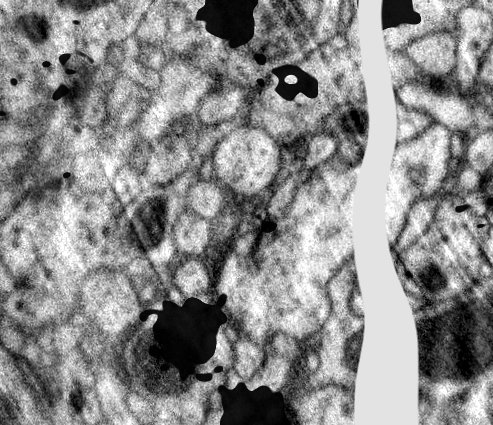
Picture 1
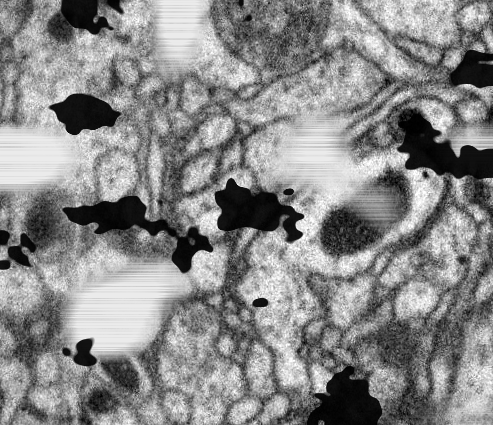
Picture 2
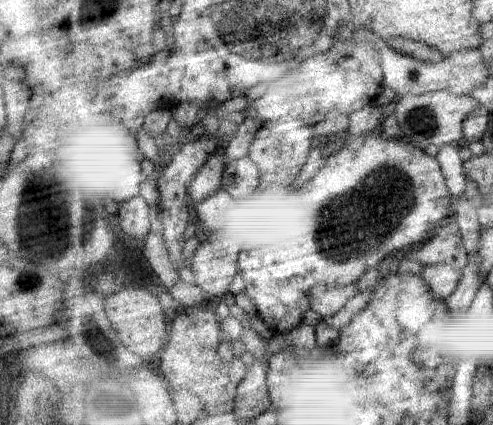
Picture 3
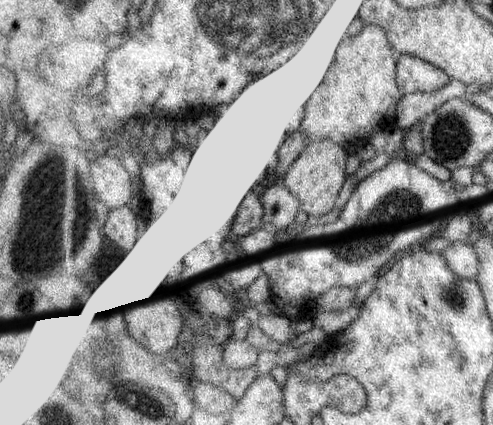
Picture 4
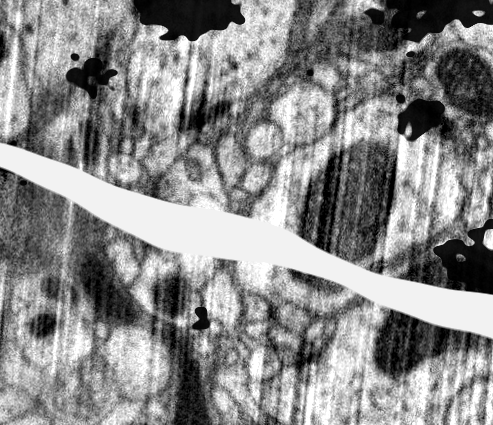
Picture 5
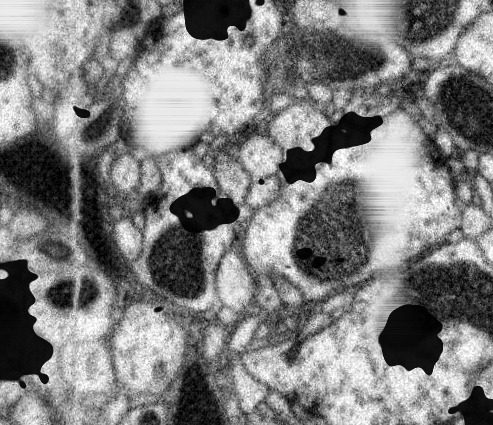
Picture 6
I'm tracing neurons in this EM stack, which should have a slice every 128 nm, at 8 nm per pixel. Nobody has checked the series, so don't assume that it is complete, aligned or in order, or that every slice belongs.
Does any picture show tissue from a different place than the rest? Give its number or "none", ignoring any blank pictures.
none

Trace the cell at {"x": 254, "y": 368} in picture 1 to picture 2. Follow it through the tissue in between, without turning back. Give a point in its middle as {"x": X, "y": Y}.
{"x": 261, "y": 360}

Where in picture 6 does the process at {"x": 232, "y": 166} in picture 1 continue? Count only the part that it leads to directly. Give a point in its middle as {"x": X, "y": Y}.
{"x": 304, "y": 130}

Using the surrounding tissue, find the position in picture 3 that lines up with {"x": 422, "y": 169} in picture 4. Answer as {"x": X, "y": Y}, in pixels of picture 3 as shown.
{"x": 404, "y": 143}

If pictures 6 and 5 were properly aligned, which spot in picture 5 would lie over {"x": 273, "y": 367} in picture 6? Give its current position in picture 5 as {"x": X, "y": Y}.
{"x": 266, "y": 390}

